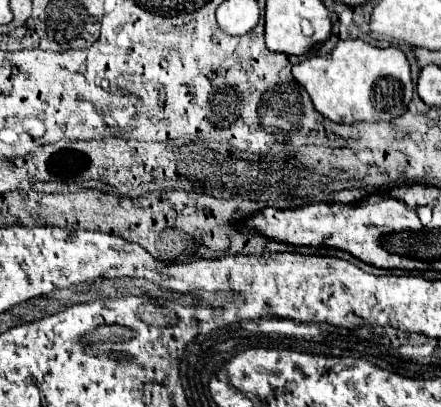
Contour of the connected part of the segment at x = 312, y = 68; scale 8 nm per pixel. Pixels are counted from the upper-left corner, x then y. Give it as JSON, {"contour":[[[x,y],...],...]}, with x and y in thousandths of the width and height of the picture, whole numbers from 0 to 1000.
{"contour":[[[771,101],[753,130],[703,140],[662,165],[667,194],[698,224],[721,278],[762,302],[889,297],[934,248],[934,189],[921,135],[902,115],[857,120],[830,101]]]}

